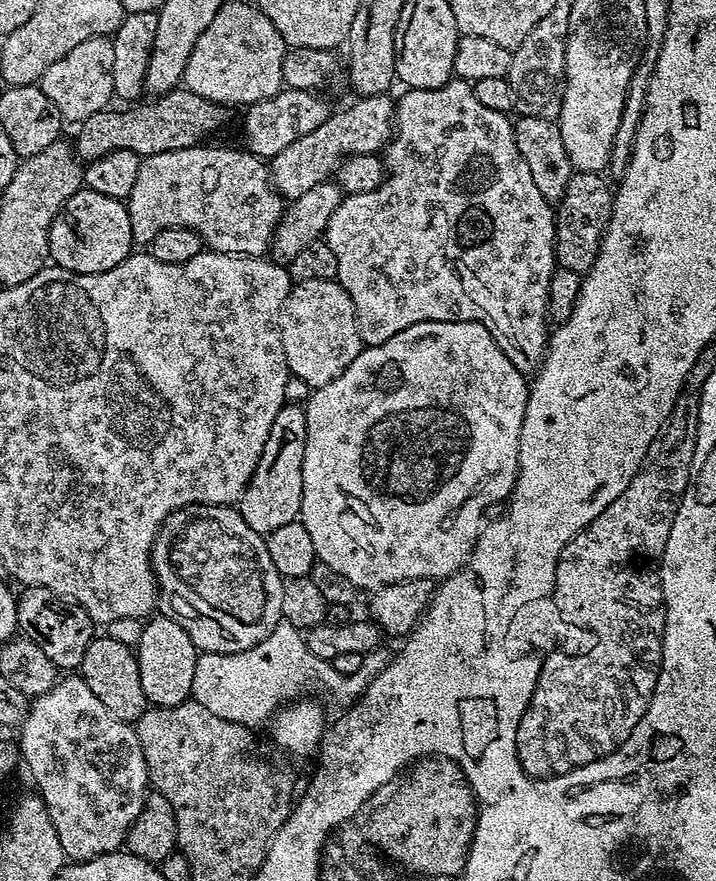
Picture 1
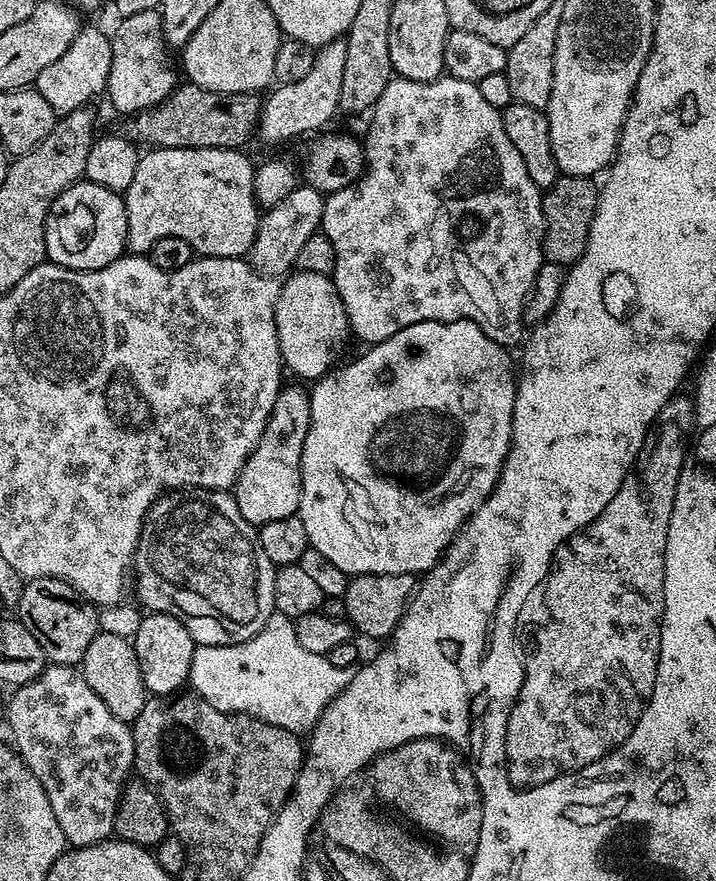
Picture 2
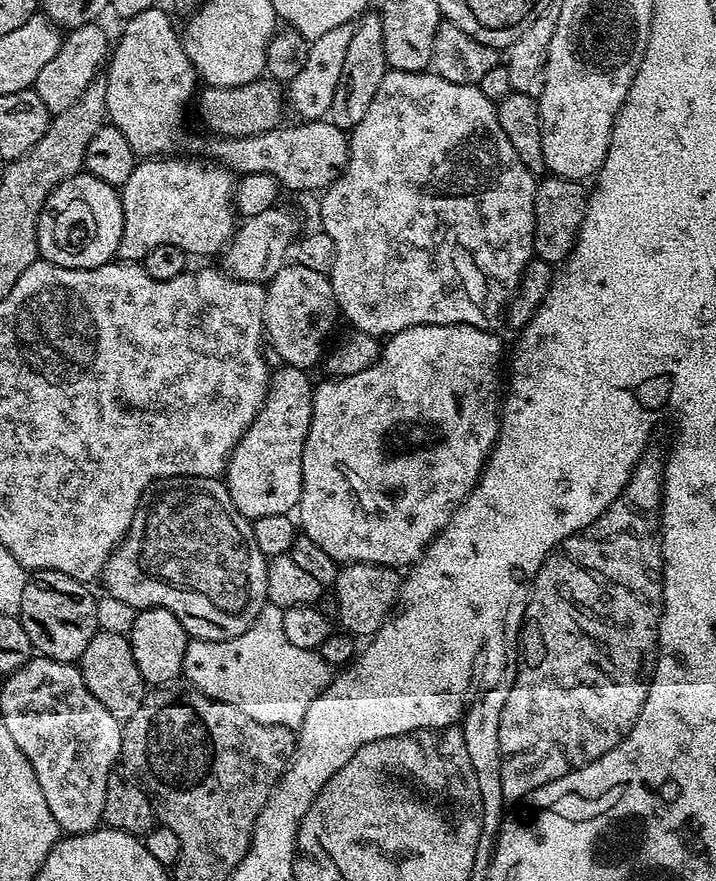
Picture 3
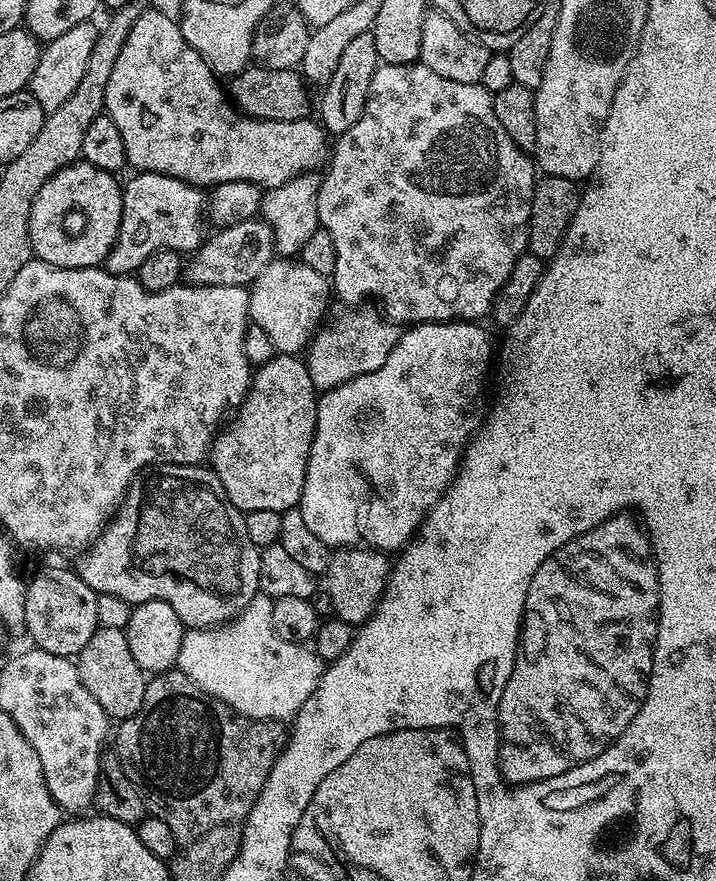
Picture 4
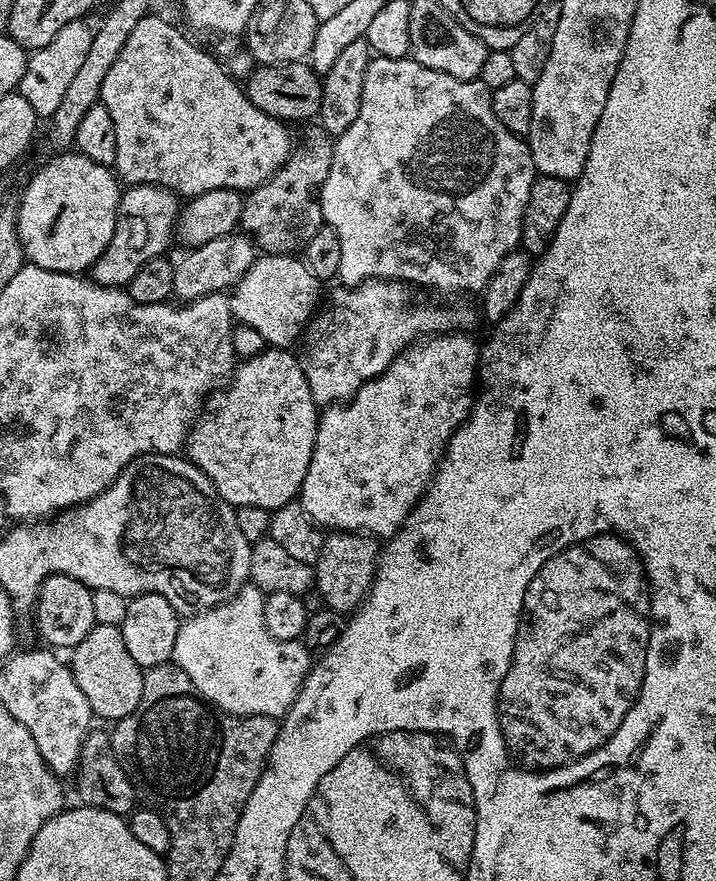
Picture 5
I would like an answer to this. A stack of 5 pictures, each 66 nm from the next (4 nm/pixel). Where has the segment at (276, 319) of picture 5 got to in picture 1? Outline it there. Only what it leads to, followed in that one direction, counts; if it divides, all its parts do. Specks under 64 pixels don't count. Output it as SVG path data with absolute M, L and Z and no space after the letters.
M336 280L293 284L292 292L284 303L284 318L280 329L288 371L295 379L297 376L302 383L308 384L309 389L321 388L326 386L326 382L334 382L334 378L338 378L338 374L342 374L342 370L346 370L346 366L358 358L362 347L354 302L350 302L350 294L346 294L344 287Z

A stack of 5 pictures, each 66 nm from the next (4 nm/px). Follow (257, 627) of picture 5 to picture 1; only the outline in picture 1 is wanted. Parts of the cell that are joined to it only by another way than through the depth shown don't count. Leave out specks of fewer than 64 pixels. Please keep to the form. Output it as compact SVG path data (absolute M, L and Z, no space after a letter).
M281 622L278 626L274 626L274 630L267 638L262 638L262 642L258 642L258 646L250 646L250 650L242 650L234 654L200 652L194 666L191 699L206 706L210 714L218 714L218 718L226 718L230 722L249 726L257 726L256 724L262 723L263 720L271 721L285 704L311 693L308 692L311 688L316 692L329 692L336 700L355 702L368 687L368 683L378 674L382 674L382 670L386 670L390 659L390 652L387 652L386 648L381 646L376 651L367 653L362 666L354 670L354 674L338 674L338 670L334 670L329 661L318 658L318 654L310 651L310 646L306 646L304 632L301 629L294 627L293 624Z

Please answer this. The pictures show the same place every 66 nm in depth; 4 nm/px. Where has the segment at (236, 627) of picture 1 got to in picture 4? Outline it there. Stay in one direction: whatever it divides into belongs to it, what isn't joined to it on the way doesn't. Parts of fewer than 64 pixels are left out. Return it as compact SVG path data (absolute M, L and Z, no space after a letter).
M158 464L155 465L154 470L145 470L132 481L124 496L124 501L116 509L107 526L100 531L100 537L79 557L81 560L78 571L82 582L86 582L86 586L90 586L98 594L114 594L114 598L122 598L133 606L151 600L170 602L170 606L174 606L174 614L178 614L178 618L182 618L182 622L189 629L215 628L235 620L260 592L260 553L261 549L256 548L254 542L250 542L250 534L246 534L244 513L238 511L230 502L230 498L224 496L222 482L211 467L191 464Z

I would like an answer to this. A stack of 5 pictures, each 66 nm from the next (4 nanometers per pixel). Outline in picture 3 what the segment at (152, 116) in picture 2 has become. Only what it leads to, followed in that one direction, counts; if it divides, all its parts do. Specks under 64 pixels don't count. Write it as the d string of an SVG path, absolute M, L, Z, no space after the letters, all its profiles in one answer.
M261 78L233 88L204 86L199 89L198 104L199 100L200 120L216 138L253 136L269 132L271 128L281 127L283 120L280 119L286 113L285 89L271 78Z

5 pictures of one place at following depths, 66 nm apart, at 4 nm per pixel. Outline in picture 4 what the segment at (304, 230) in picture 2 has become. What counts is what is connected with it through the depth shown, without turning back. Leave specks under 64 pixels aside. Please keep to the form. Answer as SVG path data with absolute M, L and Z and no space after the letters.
M262 218L238 222L229 228L213 231L204 243L187 257L184 278L189 284L198 286L251 286L266 270L274 258L276 239L268 223Z

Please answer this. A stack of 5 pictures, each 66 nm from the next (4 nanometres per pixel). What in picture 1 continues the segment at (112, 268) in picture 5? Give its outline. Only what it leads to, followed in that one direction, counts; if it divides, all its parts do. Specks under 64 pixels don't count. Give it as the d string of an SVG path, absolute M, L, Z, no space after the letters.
M197 146L186 150L170 150L166 154L154 154L141 159L134 190L130 190L128 213L132 239L137 245L146 246L154 234L170 230L170 226L182 226L194 230L211 251L225 252L231 256L263 257L271 249L272 237L278 222L284 216L286 201L272 184L269 165L243 147L208 148Z

